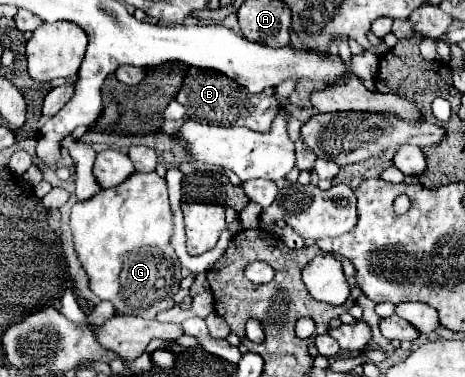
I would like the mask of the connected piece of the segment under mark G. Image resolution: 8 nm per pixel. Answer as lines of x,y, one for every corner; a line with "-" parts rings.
135,172
123,184
107,188
87,202
77,202
71,210
69,228
73,234
77,258
89,276
91,292
101,300
113,302
117,314
153,320
159,312
175,306
173,296
175,292
179,292
183,276
181,276
179,258
171,246
173,212
169,208
167,182
165,178
159,178
157,172
151,174

